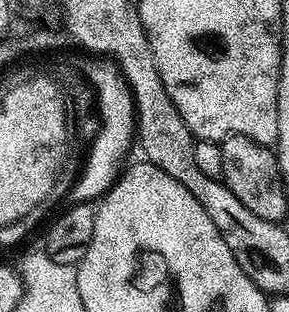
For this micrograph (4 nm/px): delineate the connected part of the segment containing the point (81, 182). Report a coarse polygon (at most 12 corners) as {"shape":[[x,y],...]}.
{"shape":[[109,58],[80,70],[100,130],[70,190],[76,203],[116,182],[136,135],[134,96]]}

